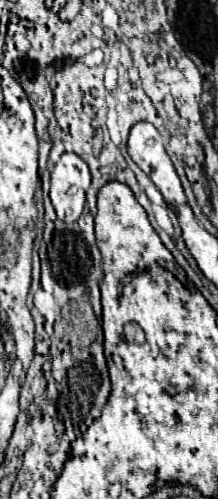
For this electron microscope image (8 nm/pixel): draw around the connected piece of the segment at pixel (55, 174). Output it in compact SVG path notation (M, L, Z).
M64 153L52 171L50 199L56 215L64 223L74 223L82 215L86 191L90 187L88 165L76 153Z

